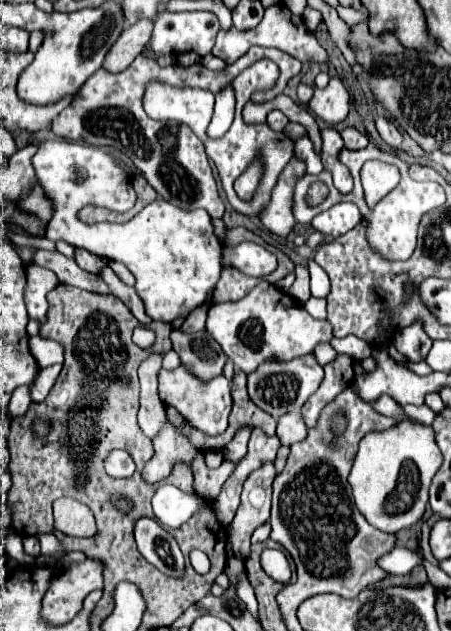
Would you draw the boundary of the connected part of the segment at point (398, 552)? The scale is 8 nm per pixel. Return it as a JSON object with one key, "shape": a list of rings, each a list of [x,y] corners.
{"shape":[[[394,548],[390,554],[378,560],[380,568],[384,568],[390,574],[408,574],[414,566],[420,566],[422,562],[422,556],[408,548]]]}

